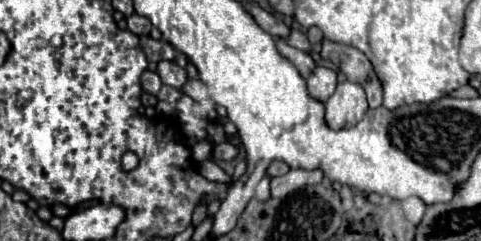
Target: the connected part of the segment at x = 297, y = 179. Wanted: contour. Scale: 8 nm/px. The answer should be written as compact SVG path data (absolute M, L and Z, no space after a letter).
M289 170L285 176L271 178L271 196L273 198L285 198L287 194L309 186L309 184L319 184L323 180L323 170Z

